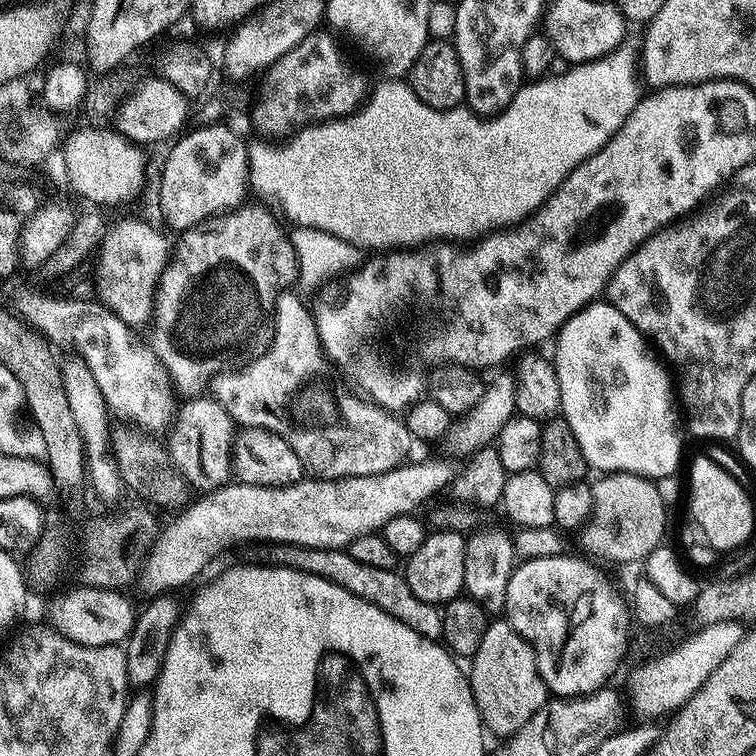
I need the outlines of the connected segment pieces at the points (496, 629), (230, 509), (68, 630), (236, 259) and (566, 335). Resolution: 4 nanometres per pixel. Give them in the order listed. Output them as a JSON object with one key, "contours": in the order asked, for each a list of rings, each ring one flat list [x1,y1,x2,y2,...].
{"contours":[[[503,618,489,623,486,634,482,634,482,643,470,657,470,664,472,669,469,667,466,672,468,685,478,706,480,722,491,735,493,732,499,738,513,736,550,699,548,687,538,674,534,650]],[[430,460,422,461,418,464,412,464,413,462,405,462,398,468,391,468,386,470,382,474,366,474,365,476,347,476,346,478,338,478,337,480,322,480,319,478,305,478,294,482,293,484,287,484,286,486,254,486,253,484,241,484,239,482,229,482,224,484,220,488,214,488,211,492,206,492,196,497,176,516,168,525,159,529,156,541,152,543,152,548,148,551,148,556,145,557,142,567,138,572,138,584,148,591,149,597,163,596,171,593,172,588,184,588,208,563,211,562,215,556,220,556,232,543,236,544,248,544,253,542,271,542,273,544,297,544,298,546,306,546,307,548,343,548,347,549,349,544,354,542,354,538,362,538,363,536,371,536,379,533,383,529,384,524,390,518,398,518,399,516,406,516,417,511,416,507,419,504,424,504,431,498,435,492,440,491,442,488,447,489,451,485,452,477,454,475,454,468,446,464,442,460]],[[75,586,64,592,52,604,48,616,52,619,51,627,70,642,78,642,82,646,123,645,132,633,132,627,138,615,132,609,130,601,124,597,123,591,114,588,85,588]],[[245,202,192,228,183,229,177,235,180,237,174,240,167,264,156,283,150,319,150,349,164,367,171,387,179,395,181,392,181,397,201,395,207,389,204,387,207,384,209,387,217,376,235,369,239,360,251,362,258,359,272,343,278,297,298,280,296,252,289,233,284,233,280,225,281,217,273,212,260,204]],[[590,303,560,327,554,337,555,344,554,371,560,391,559,415,567,422,580,459,589,469,596,471,597,468,600,474,629,472,649,478,676,476,676,467,680,464,682,420,674,403,674,380,668,377,669,369,650,347,646,337,632,325,630,318,610,303]]]}

